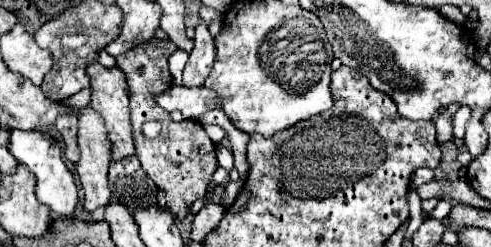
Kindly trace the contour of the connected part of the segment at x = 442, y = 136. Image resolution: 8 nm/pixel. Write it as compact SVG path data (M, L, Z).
M451 104L446 112L437 118L435 127L438 143L443 144L451 140L453 133L452 117L460 107L458 104Z

